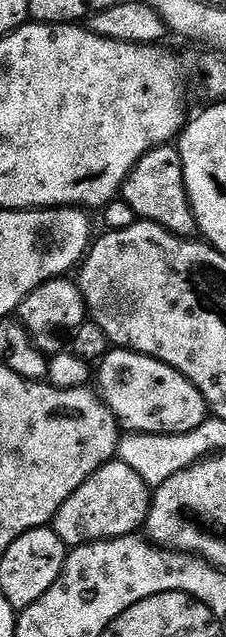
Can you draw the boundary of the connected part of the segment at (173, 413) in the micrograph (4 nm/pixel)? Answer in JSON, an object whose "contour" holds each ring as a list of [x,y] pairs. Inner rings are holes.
{"contour":[[[113,349],[95,371],[99,398],[126,432],[139,435],[182,435],[203,425],[209,406],[197,386],[165,363],[128,349]]]}

